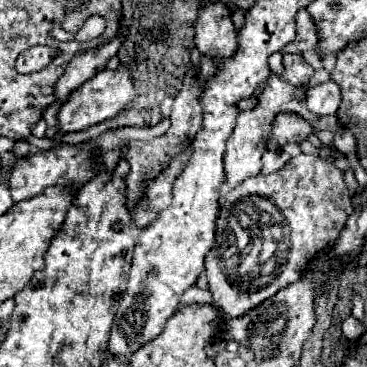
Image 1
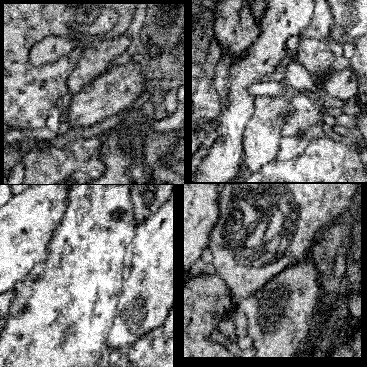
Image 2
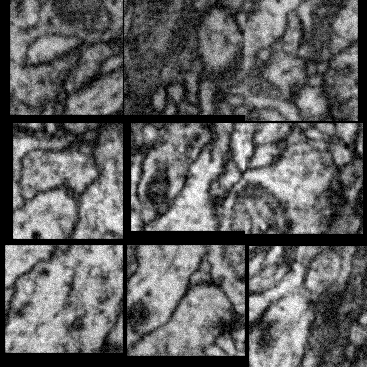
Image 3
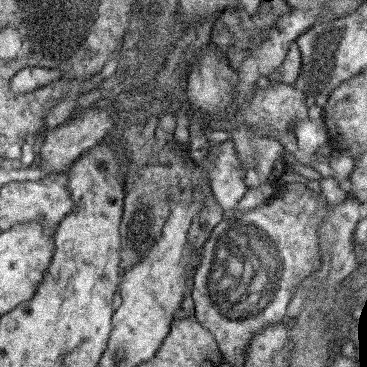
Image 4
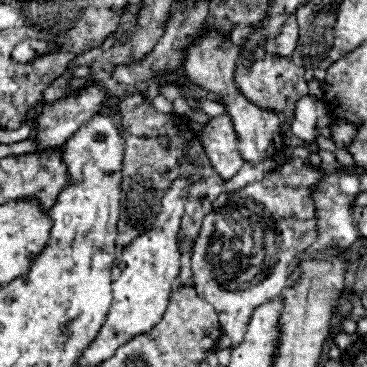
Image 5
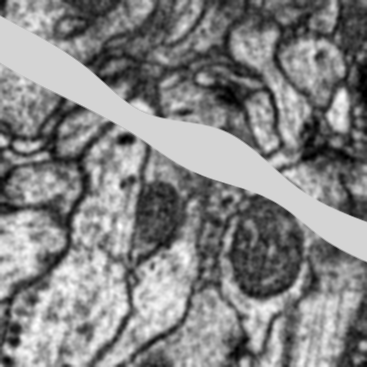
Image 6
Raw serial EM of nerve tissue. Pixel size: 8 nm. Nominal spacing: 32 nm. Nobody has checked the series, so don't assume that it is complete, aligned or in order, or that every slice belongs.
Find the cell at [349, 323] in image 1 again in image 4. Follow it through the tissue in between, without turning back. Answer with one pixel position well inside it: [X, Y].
[343, 366]

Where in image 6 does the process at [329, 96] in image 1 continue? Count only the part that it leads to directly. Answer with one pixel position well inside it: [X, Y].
[339, 117]

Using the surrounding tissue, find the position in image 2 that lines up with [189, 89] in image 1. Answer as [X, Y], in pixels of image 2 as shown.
[208, 74]

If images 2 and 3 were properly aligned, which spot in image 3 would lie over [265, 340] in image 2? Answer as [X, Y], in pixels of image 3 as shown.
[262, 365]

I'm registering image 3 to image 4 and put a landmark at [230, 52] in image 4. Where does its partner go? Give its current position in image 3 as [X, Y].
[240, 17]

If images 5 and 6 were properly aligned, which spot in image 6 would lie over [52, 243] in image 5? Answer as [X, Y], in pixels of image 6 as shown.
[71, 248]

